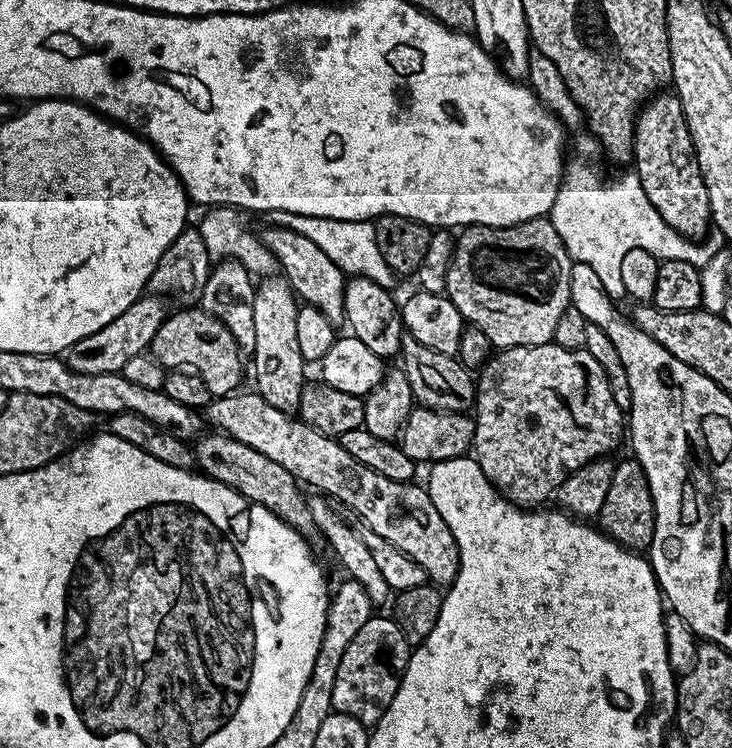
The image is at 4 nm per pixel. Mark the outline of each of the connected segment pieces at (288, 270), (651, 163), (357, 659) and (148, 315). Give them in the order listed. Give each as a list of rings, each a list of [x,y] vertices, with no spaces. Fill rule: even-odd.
[[[291,226],[268,228],[264,234],[261,233],[260,239],[277,260],[279,271],[297,297],[304,304],[322,310],[322,314],[326,314],[326,318],[333,326],[339,325],[344,318],[345,272],[335,265],[310,238],[304,237]]]
[[[664,90],[653,95],[641,107],[636,117],[635,160],[634,170],[654,210],[658,210],[665,222],[686,239],[697,242],[705,239],[712,224],[710,198],[706,194],[706,182],[698,166],[682,102],[671,91]]]
[[[373,614],[366,622],[366,626],[362,626],[362,630],[358,630],[354,638],[350,638],[350,646],[346,646],[346,654],[342,654],[342,662],[338,665],[334,678],[332,711],[350,714],[350,718],[358,718],[358,722],[365,726],[376,725],[382,714],[386,714],[390,702],[394,702],[394,694],[398,694],[398,686],[402,682],[402,674],[408,665],[409,655],[409,644],[396,621],[388,616],[386,618],[380,614]]]
[[[151,294],[141,295],[140,299],[135,300],[129,308],[122,310],[122,314],[114,318],[114,322],[74,342],[74,346],[70,346],[66,353],[68,367],[78,374],[123,373],[126,362],[141,355],[151,345],[154,334],[158,334],[158,328],[162,326],[166,317],[164,304],[165,301],[161,297]]]

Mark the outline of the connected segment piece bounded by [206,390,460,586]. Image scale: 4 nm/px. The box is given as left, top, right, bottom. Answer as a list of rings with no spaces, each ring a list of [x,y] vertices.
[[[237,390],[226,396],[217,396],[208,403],[206,420],[213,429],[233,436],[238,442],[246,442],[246,446],[258,450],[258,454],[266,454],[266,458],[271,458],[274,462],[278,462],[278,466],[290,470],[292,477],[301,485],[309,484],[309,489],[323,493],[337,505],[345,504],[346,507],[353,508],[364,519],[363,527],[367,531],[386,538],[390,546],[402,550],[402,554],[418,562],[418,566],[422,566],[425,577],[433,585],[447,586],[455,582],[460,569],[460,551],[454,542],[454,534],[450,534],[450,526],[442,522],[442,514],[438,514],[434,502],[430,502],[427,487],[420,485],[419,488],[416,482],[403,484],[394,482],[390,478],[382,478],[382,474],[370,470],[370,466],[362,466],[362,462],[354,459],[348,451],[342,450],[337,437],[322,434],[314,430],[314,426],[305,424],[295,415],[278,410],[278,406],[270,406],[270,402],[266,402],[266,398],[262,398],[255,390],[244,391]]]

